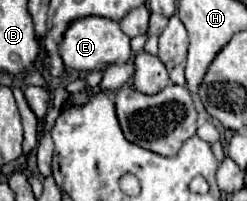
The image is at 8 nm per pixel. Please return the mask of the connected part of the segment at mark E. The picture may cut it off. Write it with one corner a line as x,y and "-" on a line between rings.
86,16
72,20
60,40
58,50
64,60
64,66
78,72
106,70
110,64
124,64
132,56
130,38
120,30
120,24
102,16

